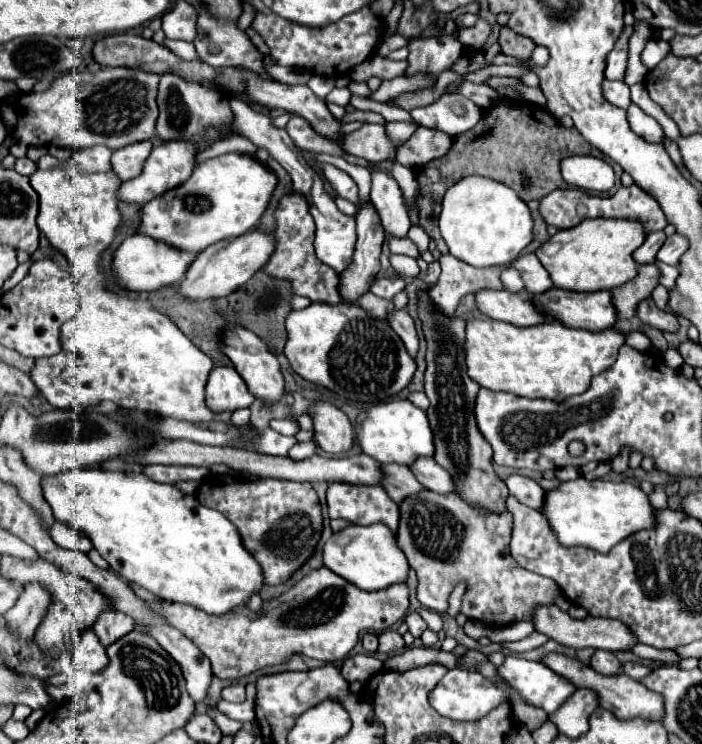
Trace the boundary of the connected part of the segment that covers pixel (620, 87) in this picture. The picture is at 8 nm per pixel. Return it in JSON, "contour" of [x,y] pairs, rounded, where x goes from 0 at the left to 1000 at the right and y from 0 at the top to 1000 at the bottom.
{"contour":[[[860,109],[858,125],[863,128],[863,136],[877,141],[877,144],[895,147],[895,141],[900,138],[897,136],[897,120],[889,114],[889,109]]]}

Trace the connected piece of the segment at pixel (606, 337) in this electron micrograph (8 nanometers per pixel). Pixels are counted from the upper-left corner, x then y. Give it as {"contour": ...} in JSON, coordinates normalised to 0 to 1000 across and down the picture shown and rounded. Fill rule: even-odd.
{"contour":[[[675,429],[664,434],[664,493],[670,509],[675,509],[684,520],[692,520],[698,526],[721,526],[732,528],[738,534],[749,536],[786,536],[786,539],[803,539],[815,531],[826,531],[838,523],[838,515],[846,504],[866,496],[880,477],[880,469],[889,464],[889,450],[877,442],[863,442],[855,448],[840,448],[832,442],[815,442],[795,431],[781,431],[775,437],[761,440],[735,440],[715,431],[701,429]]]}

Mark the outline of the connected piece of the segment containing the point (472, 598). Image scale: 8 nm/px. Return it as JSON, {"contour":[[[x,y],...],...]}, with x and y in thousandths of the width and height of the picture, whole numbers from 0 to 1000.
{"contour":[[[610,657],[578,668],[567,681],[567,735],[573,735],[584,762],[595,773],[595,808],[604,816],[632,824],[644,792],[652,784],[667,784],[658,824],[698,843],[718,843],[755,832],[764,813],[783,813],[798,800],[786,778],[761,773],[729,751],[724,738],[729,692],[724,687],[715,692],[687,692],[667,681],[650,663],[624,665]]]}

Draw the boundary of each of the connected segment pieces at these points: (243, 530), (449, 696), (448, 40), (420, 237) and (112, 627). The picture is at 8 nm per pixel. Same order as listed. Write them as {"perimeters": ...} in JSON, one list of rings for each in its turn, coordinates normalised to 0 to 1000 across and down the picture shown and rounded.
{"perimeters":[[[[296,638],[288,644],[279,668],[288,679],[313,687],[336,706],[345,733],[368,754],[379,786],[405,784],[427,759],[433,759],[459,716],[459,690],[453,665],[442,649],[368,644],[353,647],[330,638]]],[[[644,899],[630,910],[630,923],[618,923],[618,929],[613,929],[613,948],[630,964],[647,969],[678,969],[698,958],[704,950],[712,950],[712,918],[687,910],[681,902]]],[[[624,47],[610,52],[587,52],[581,60],[584,90],[578,101],[587,98],[618,98],[627,101],[630,95],[641,93],[641,87],[658,74],[658,60],[650,47]]],[[[595,305],[595,308],[598,308],[598,310],[590,310],[590,313],[587,313],[587,316],[581,316],[581,319],[584,319],[584,321],[587,321],[590,327],[593,327],[595,337],[598,337],[598,340],[604,340],[604,337],[610,335],[610,327],[613,327],[613,319],[607,316],[607,310],[604,310],[601,305]]],[[[171,821],[145,824],[134,840],[134,851],[140,853],[148,870],[157,870],[157,864],[174,859],[174,853],[182,853],[188,845],[191,845],[191,832],[185,832],[185,827],[177,827]]]]}

